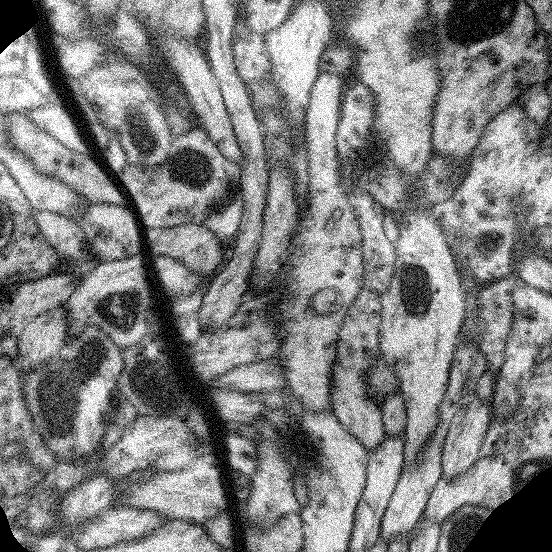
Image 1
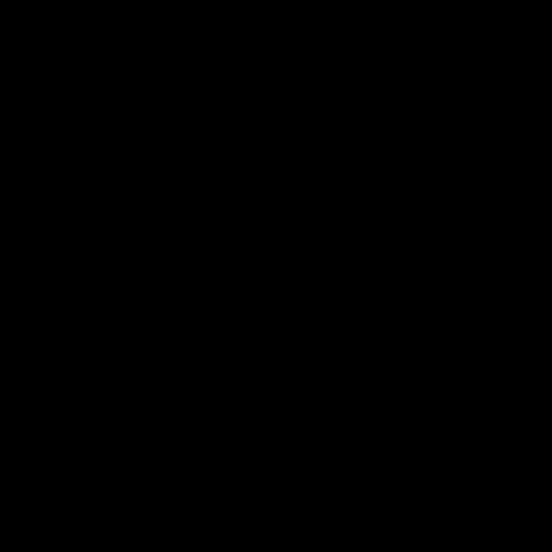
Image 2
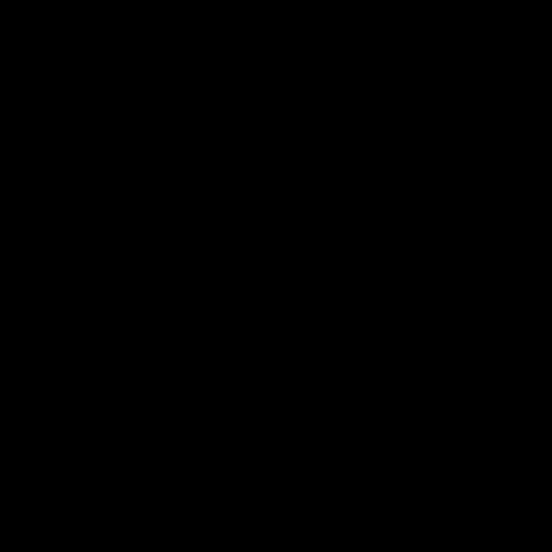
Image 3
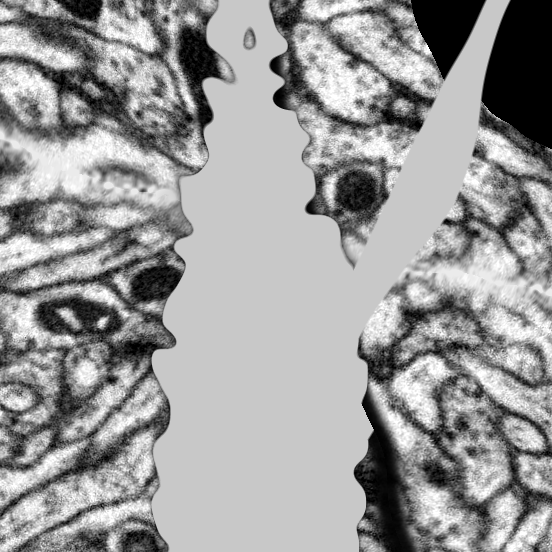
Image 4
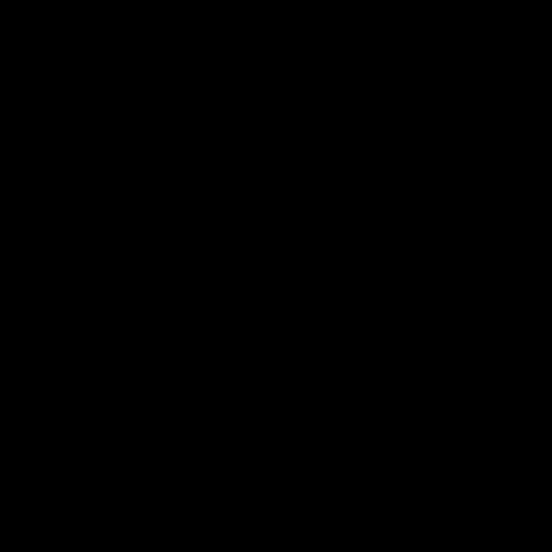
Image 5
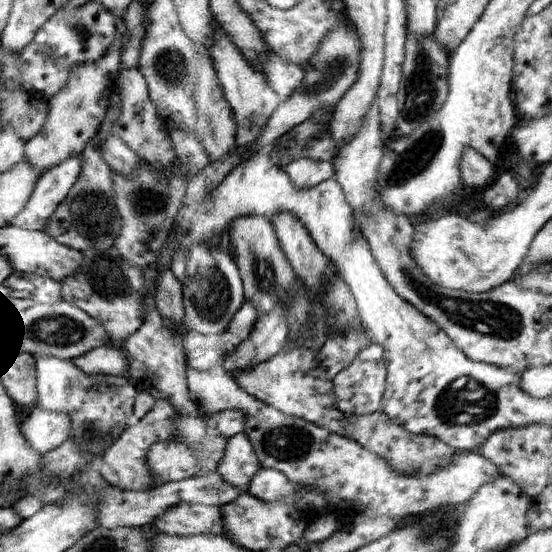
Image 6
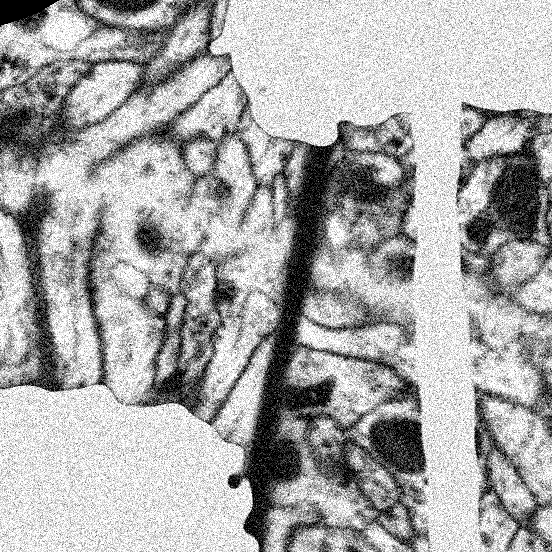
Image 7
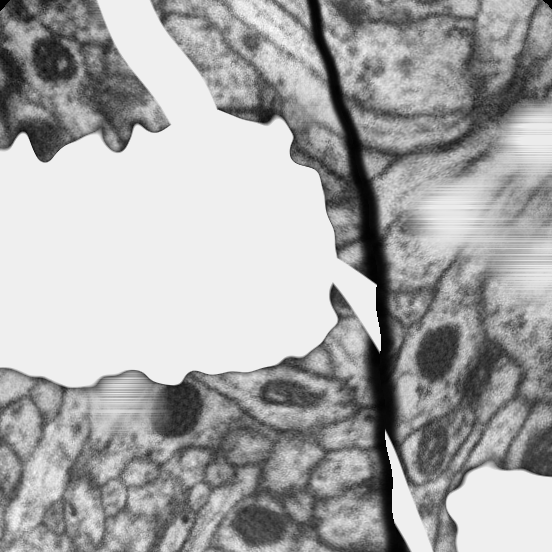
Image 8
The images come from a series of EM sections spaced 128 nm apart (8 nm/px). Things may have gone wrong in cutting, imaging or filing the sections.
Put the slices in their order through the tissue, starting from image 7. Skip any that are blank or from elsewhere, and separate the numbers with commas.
7, 1, 4, 6, 8

